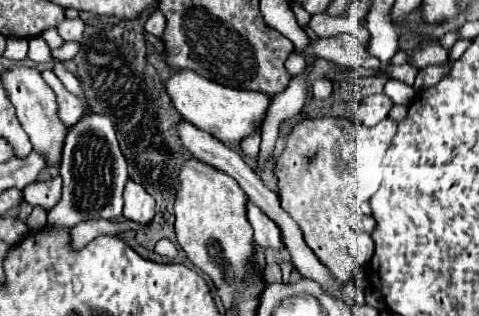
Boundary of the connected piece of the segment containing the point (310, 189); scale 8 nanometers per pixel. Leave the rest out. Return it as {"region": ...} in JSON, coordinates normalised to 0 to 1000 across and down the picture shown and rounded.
{"region":[[[658,373],[658,380],[637,380],[637,392],[624,392],[616,418],[603,424],[599,456],[591,481],[574,500],[574,570],[578,570],[578,614],[587,658],[620,703],[620,715],[633,734],[637,772],[658,797],[658,810],[695,861],[712,899],[737,892],[737,867],[745,854],[745,829],[729,810],[724,797],[724,741],[737,728],[737,709],[745,709],[749,684],[758,677],[754,658],[779,608],[795,582],[795,494],[816,456],[816,437],[825,430],[829,386],[816,373],[804,373],[779,405],[762,399],[741,399],[729,380],[708,380],[708,373]]]}

